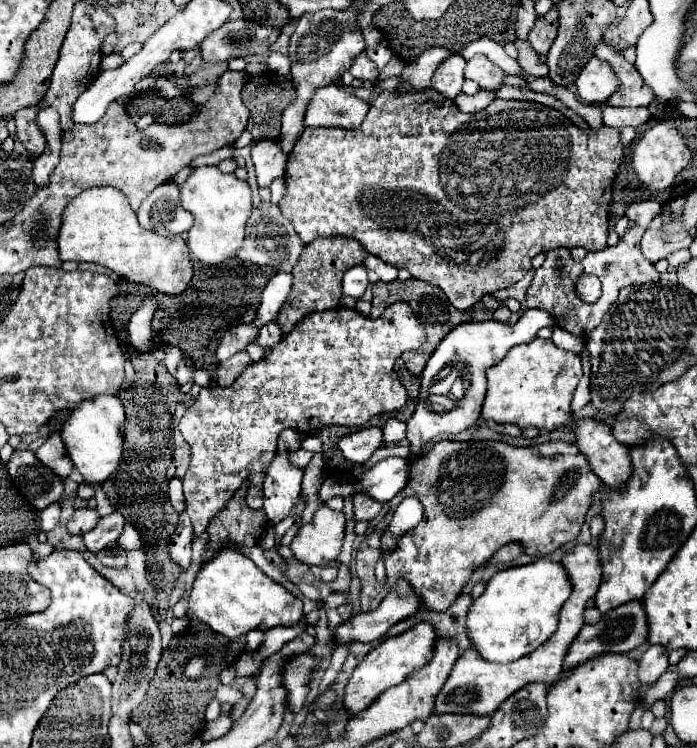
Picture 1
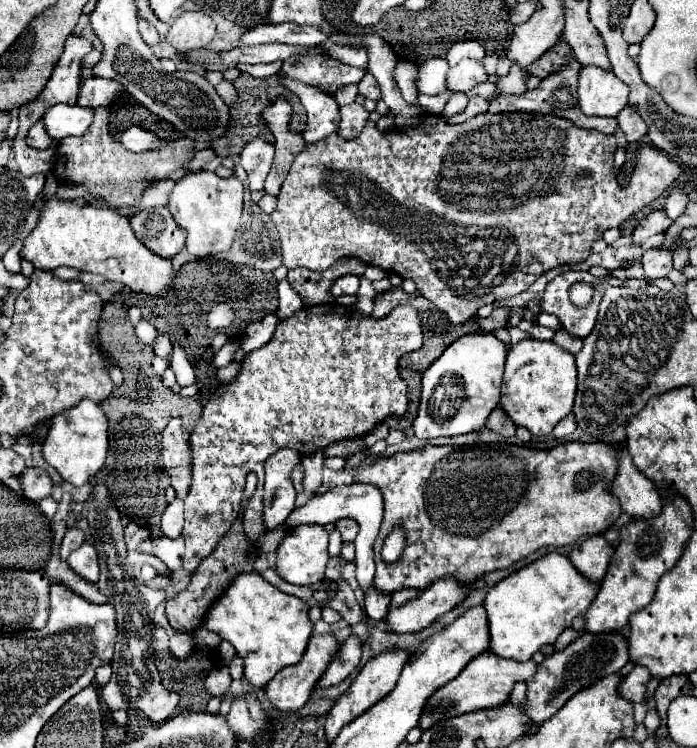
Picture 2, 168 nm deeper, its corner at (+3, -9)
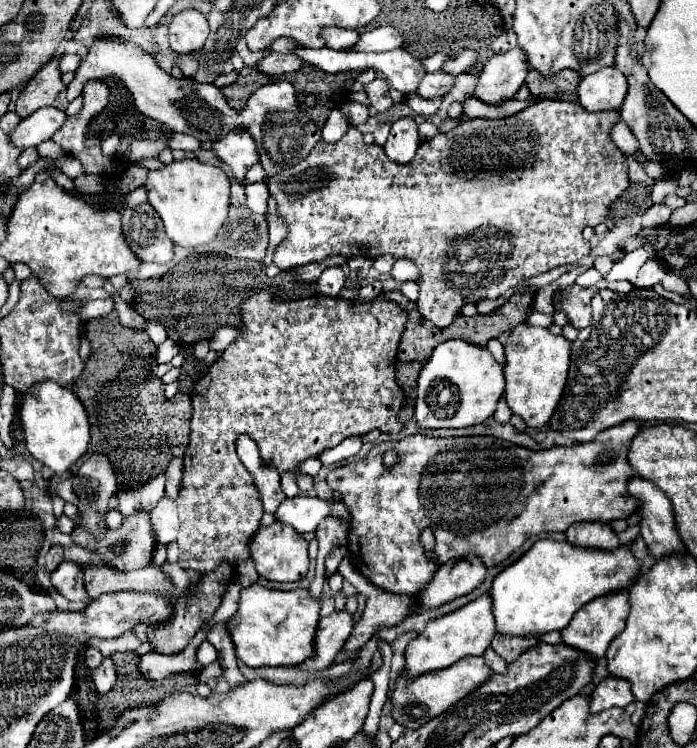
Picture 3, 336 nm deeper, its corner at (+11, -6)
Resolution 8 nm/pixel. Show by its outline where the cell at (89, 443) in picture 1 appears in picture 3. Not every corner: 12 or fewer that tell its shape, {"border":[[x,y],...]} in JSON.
{"border":[[52,380],[22,394],[28,452],[56,474],[88,450],[88,416]]}

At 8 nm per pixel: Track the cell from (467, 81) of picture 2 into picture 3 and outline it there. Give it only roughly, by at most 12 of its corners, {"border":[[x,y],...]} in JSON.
{"border":[[430,72],[418,86],[418,96],[430,100],[444,96],[454,78]]}

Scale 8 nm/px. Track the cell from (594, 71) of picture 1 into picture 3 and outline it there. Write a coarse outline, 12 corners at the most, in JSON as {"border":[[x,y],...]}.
{"border":[[604,68],[580,80],[578,102],[588,112],[622,106],[626,76]]}

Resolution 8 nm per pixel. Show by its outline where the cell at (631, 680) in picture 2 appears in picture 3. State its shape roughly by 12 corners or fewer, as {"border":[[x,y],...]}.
{"border":[[602,680],[590,694],[590,712],[626,708],[632,702],[628,682]]}

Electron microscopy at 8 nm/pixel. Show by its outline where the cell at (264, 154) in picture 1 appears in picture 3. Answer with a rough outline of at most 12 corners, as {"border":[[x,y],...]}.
{"border":[[248,132],[226,134],[214,154],[238,182],[260,160]]}

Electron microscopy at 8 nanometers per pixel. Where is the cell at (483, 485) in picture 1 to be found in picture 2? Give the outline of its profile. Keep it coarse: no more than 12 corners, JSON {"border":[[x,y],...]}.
{"border":[[424,445],[378,485],[374,589],[468,585],[622,511],[616,451]]}

